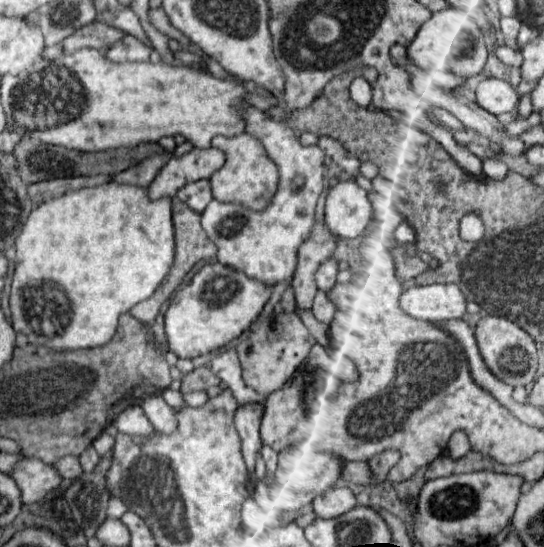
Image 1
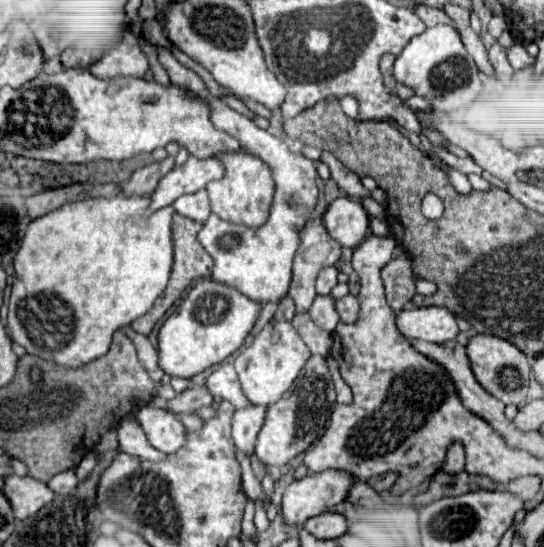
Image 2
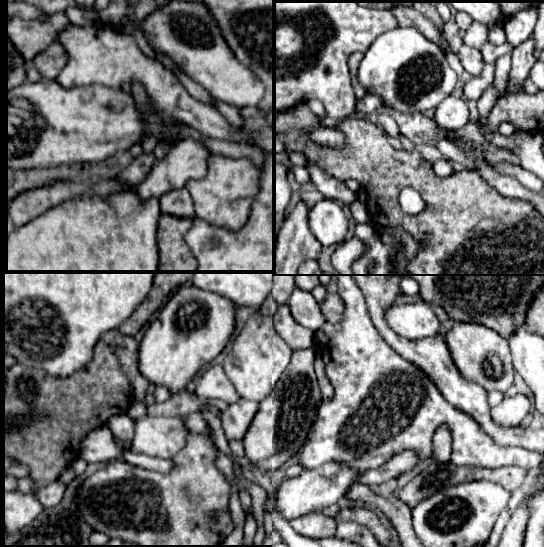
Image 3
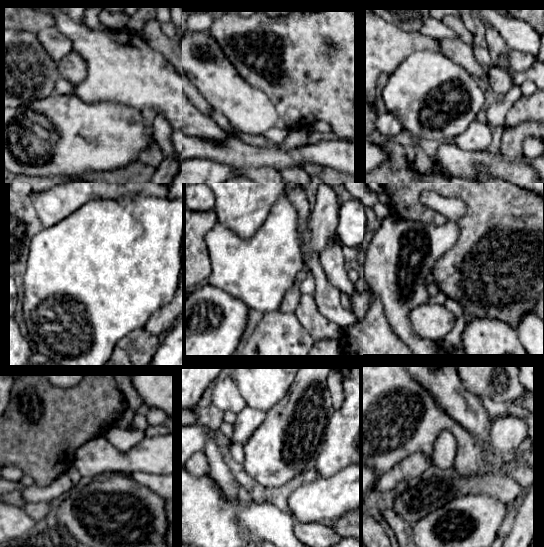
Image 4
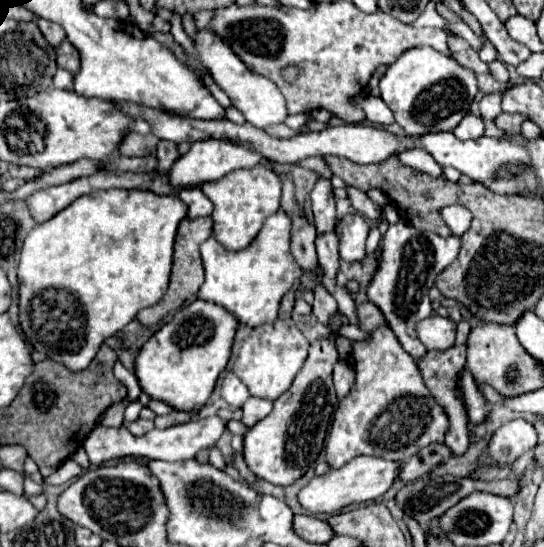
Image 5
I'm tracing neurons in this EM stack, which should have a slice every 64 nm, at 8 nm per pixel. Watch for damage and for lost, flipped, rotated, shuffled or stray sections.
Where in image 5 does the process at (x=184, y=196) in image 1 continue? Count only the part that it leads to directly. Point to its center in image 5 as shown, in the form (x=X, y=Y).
(x=198, y=206)

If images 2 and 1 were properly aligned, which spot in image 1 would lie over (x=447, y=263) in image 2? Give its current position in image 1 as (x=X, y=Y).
(x=456, y=241)

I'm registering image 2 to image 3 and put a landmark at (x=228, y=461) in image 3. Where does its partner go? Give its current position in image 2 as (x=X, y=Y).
(x=236, y=460)

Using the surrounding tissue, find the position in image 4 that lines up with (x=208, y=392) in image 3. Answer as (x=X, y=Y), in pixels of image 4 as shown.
(x=214, y=403)

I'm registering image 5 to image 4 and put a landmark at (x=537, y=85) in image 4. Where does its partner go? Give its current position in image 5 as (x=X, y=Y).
(x=534, y=76)

